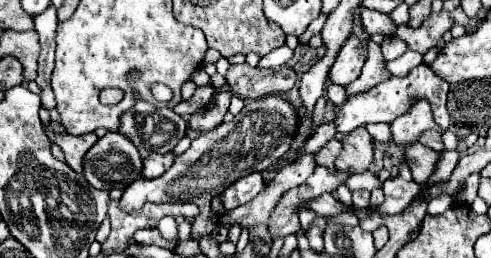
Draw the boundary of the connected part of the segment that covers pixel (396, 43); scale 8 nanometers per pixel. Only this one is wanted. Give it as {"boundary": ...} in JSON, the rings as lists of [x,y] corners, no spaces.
{"boundary":[[[389,35],[389,37],[385,37],[385,41],[381,43],[381,51],[383,51],[383,57],[385,57],[387,61],[391,61],[391,59],[397,59],[399,55],[403,55],[403,53],[407,51],[407,47],[405,47],[405,43],[403,43],[401,39],[395,39],[393,35]]]}

